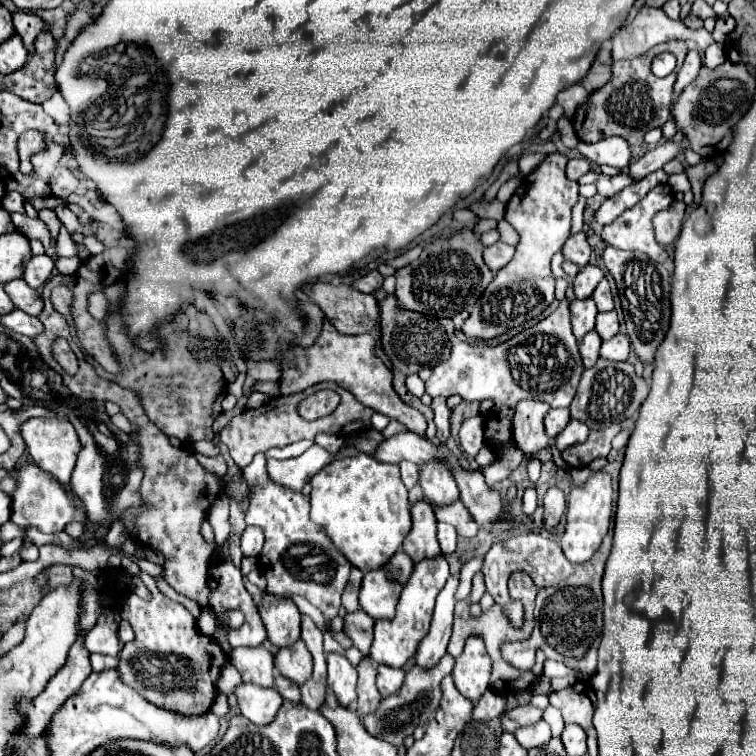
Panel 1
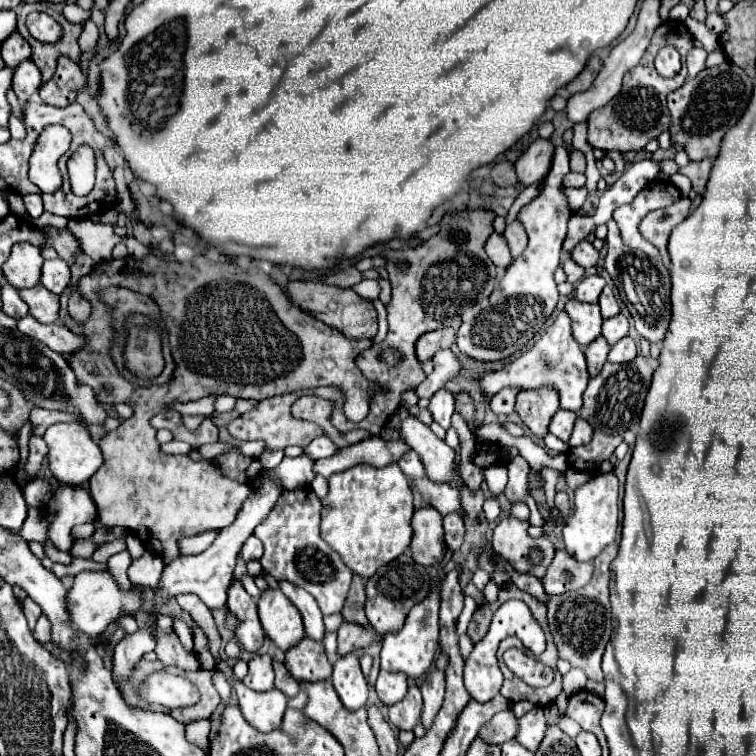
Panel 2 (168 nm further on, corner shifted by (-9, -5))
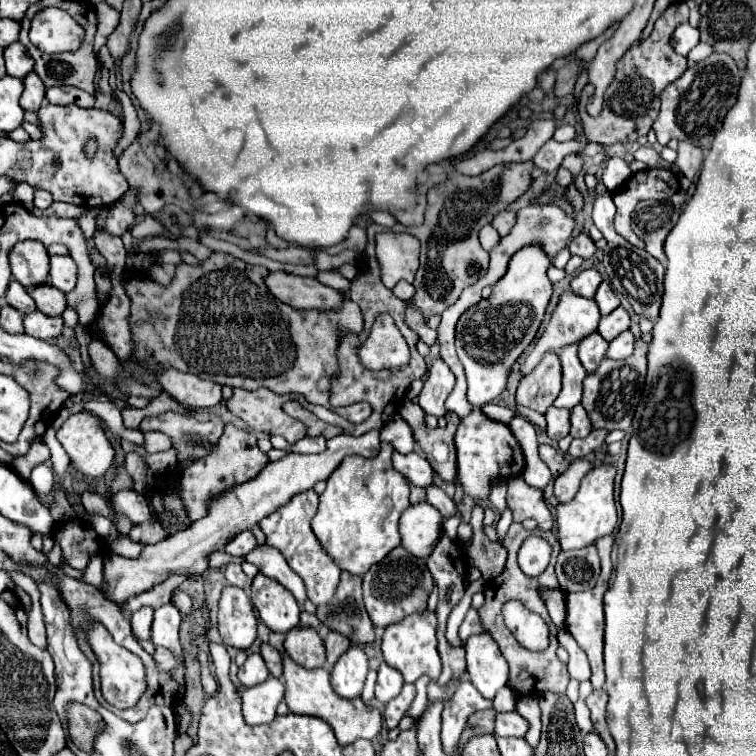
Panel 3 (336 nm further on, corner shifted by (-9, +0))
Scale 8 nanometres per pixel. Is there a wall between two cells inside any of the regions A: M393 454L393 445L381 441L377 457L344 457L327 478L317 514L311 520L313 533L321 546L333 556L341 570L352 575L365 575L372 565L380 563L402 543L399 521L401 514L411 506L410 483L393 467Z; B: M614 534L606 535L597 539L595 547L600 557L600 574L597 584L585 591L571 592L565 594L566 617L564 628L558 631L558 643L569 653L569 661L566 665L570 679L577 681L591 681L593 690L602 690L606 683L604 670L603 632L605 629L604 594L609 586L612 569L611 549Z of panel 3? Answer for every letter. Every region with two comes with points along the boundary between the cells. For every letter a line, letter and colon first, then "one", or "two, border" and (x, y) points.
A: one
B: two, border (564, 627), (586, 655), (590, 679)

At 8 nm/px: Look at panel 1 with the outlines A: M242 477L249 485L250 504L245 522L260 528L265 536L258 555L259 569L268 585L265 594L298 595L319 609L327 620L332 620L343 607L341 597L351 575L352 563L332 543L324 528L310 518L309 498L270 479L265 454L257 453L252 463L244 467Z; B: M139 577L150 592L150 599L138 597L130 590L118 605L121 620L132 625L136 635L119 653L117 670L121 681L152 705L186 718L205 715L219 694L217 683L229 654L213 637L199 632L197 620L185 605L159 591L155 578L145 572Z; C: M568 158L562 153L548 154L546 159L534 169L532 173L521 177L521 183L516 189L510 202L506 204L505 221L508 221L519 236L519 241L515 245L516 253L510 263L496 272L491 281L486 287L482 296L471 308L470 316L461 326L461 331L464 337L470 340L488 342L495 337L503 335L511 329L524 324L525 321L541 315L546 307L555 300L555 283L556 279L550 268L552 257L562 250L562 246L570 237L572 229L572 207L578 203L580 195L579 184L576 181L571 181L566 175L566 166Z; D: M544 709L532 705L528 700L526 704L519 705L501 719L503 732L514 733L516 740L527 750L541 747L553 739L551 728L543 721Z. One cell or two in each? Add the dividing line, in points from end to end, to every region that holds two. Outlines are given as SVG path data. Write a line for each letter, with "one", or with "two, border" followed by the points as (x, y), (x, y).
A: one
B: one
C: one
D: two, border (542, 720), (537, 720), (530, 726), (522, 726), (514, 733)

